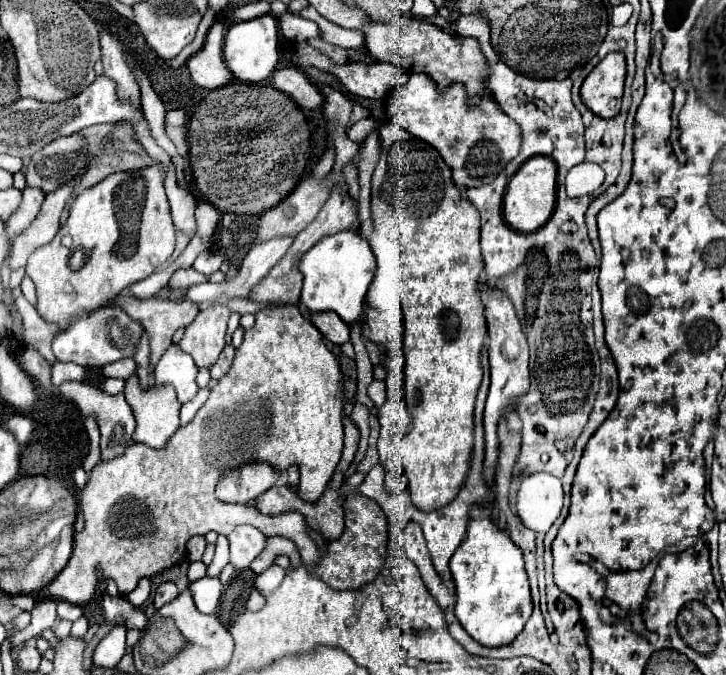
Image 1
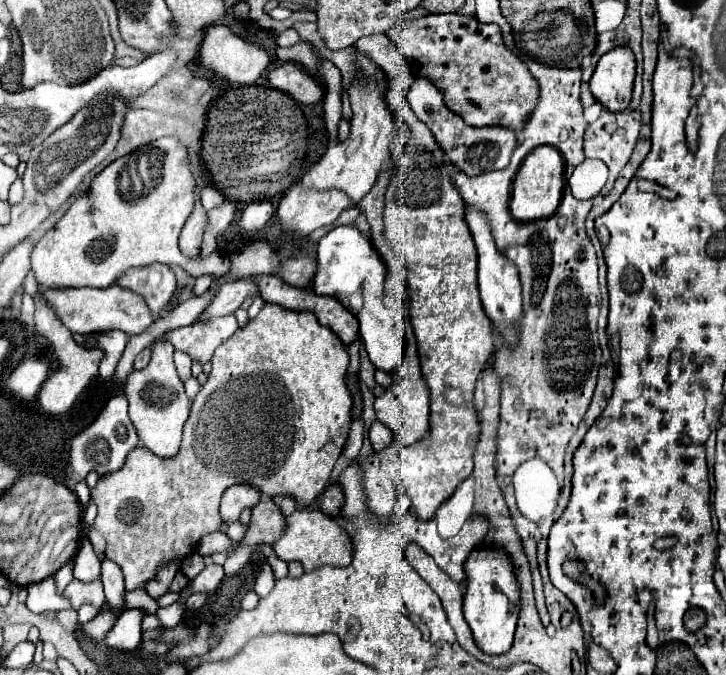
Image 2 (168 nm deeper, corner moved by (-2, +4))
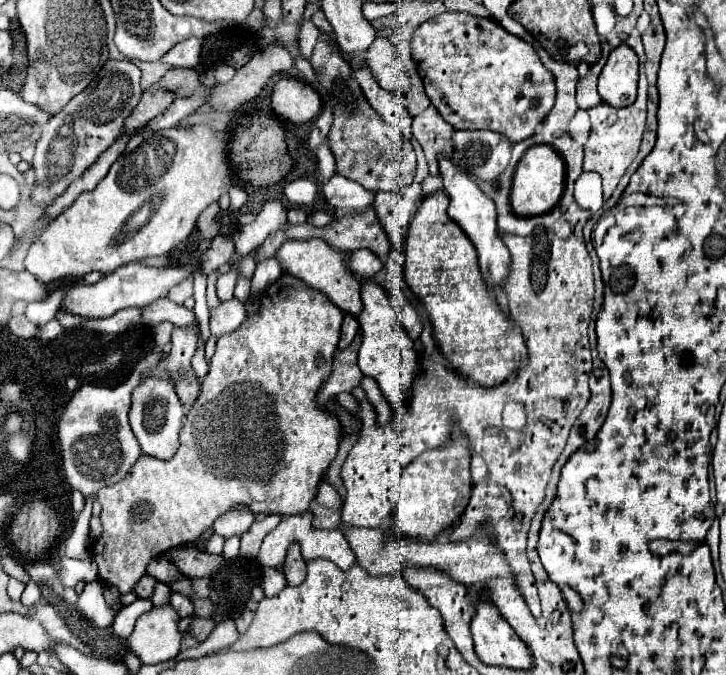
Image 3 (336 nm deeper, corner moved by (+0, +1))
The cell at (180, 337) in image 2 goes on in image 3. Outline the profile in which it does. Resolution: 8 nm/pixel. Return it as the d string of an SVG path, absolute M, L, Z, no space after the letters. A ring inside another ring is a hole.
M236 298L222 302L222 306L218 306L212 312L210 318L210 332L212 336L220 338L224 334L230 334L234 330L240 328L240 324L246 320L246 312L244 312L244 304L238 302Z

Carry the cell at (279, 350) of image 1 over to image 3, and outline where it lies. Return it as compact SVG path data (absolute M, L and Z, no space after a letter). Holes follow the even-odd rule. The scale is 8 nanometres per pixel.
M282 276L268 290L264 290L264 294L260 296L258 314L250 316L234 334L226 334L216 342L216 354L214 354L214 358L210 362L210 372L202 380L200 396L194 402L194 406L190 408L190 412L186 416L186 422L184 422L184 428L180 432L180 448L178 448L178 452L170 460L158 460L154 456L142 454L136 460L136 464L132 466L132 470L126 474L124 480L120 480L114 486L106 486L106 488L98 490L98 494L96 494L96 500L102 504L100 520L102 520L104 532L102 532L102 538L94 543L93 551L95 554L102 554L101 558L98 557L97 563L98 576L104 580L103 584L118 586L118 590L122 594L132 592L134 586L138 584L138 580L146 574L146 568L148 568L150 560L158 558L168 548L186 546L188 542L196 542L214 524L214 520L218 516L222 516L224 512L228 512L232 506L246 504L246 506L250 506L250 510L254 514L282 514L282 516L304 514L308 510L310 502L316 496L318 484L322 482L330 462L334 460L334 456L336 456L336 452L340 448L340 440L342 440L342 424L340 424L340 420L334 414L328 414L316 402L318 390L322 388L322 384L332 374L334 352L338 348L338 338L340 338L340 324L342 324L342 310L338 306L334 306L332 302L328 302L328 298L324 294L320 294L318 290L312 290L300 278Z

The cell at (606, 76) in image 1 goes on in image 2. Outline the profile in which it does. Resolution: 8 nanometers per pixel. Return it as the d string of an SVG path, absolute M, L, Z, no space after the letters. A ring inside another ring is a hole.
M616 47L600 57L590 89L596 101L610 111L624 111L632 101L636 59L630 47Z

